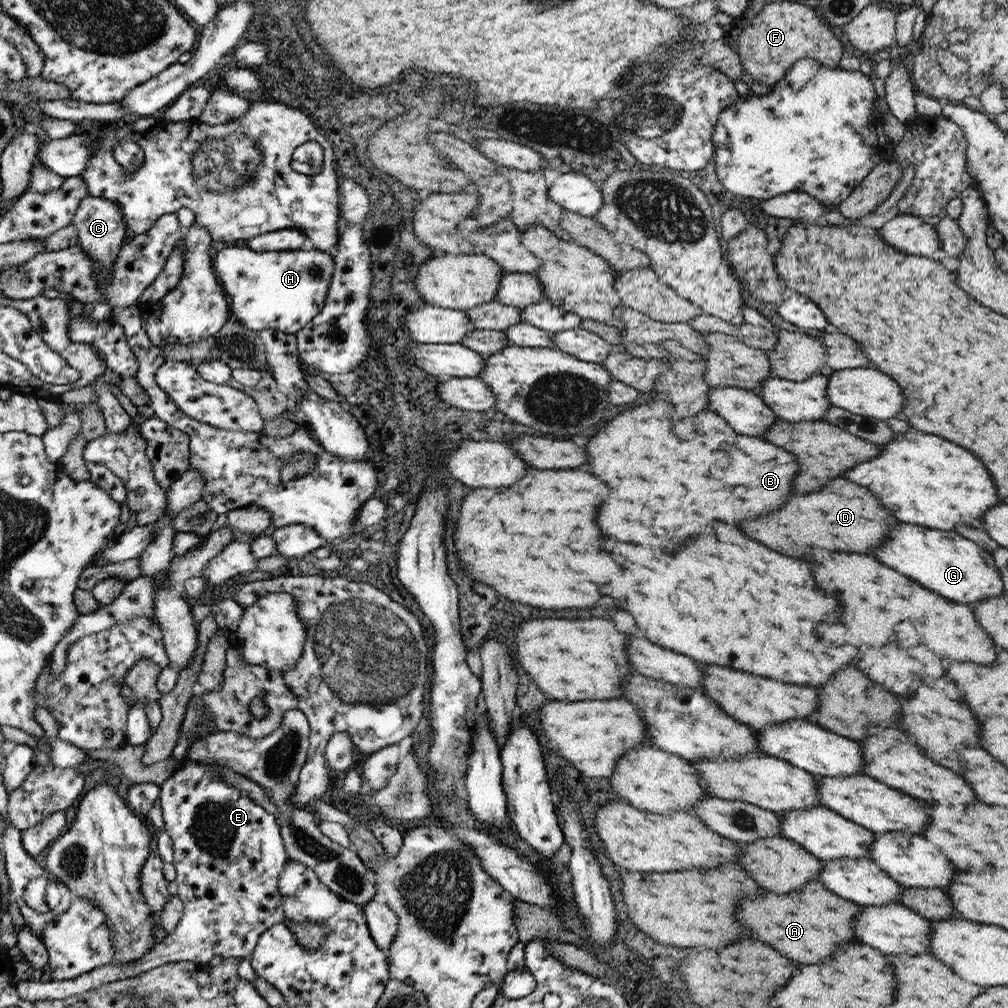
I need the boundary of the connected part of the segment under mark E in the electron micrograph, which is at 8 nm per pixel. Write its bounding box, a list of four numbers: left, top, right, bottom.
[16,760,292,1003]

